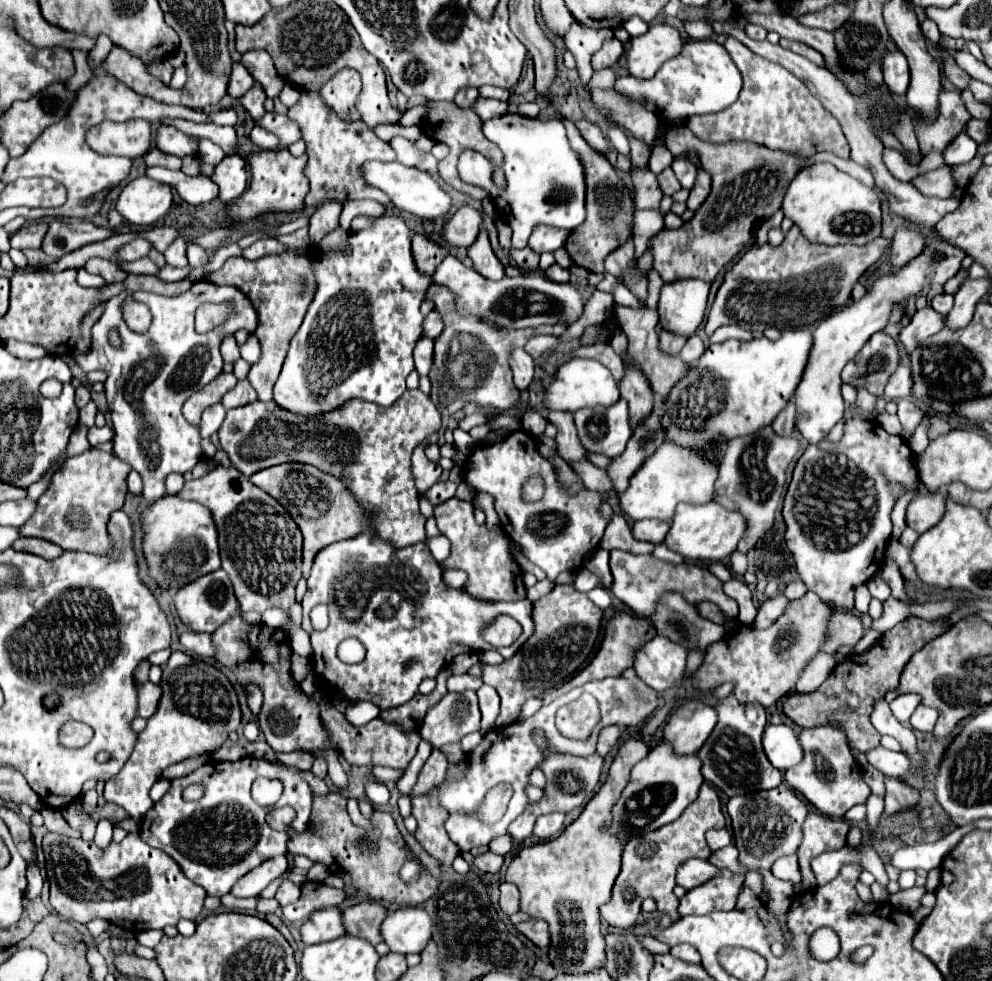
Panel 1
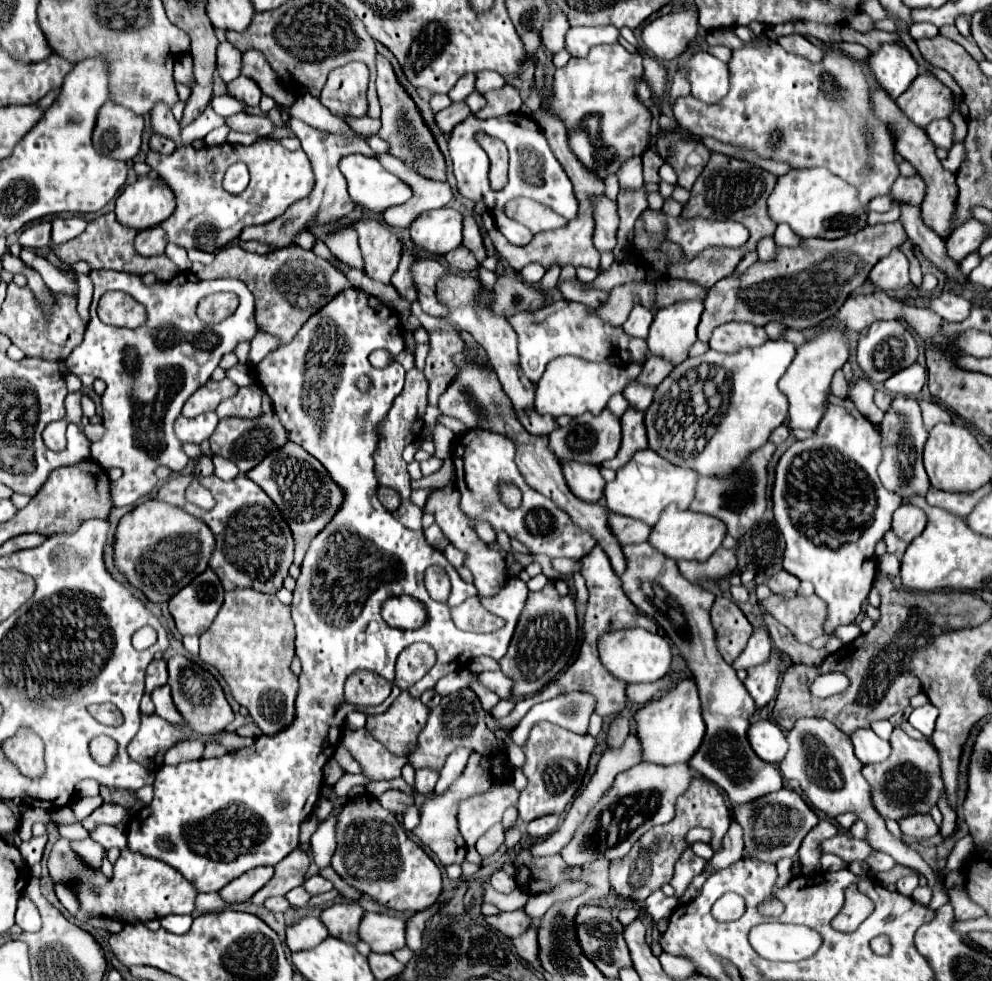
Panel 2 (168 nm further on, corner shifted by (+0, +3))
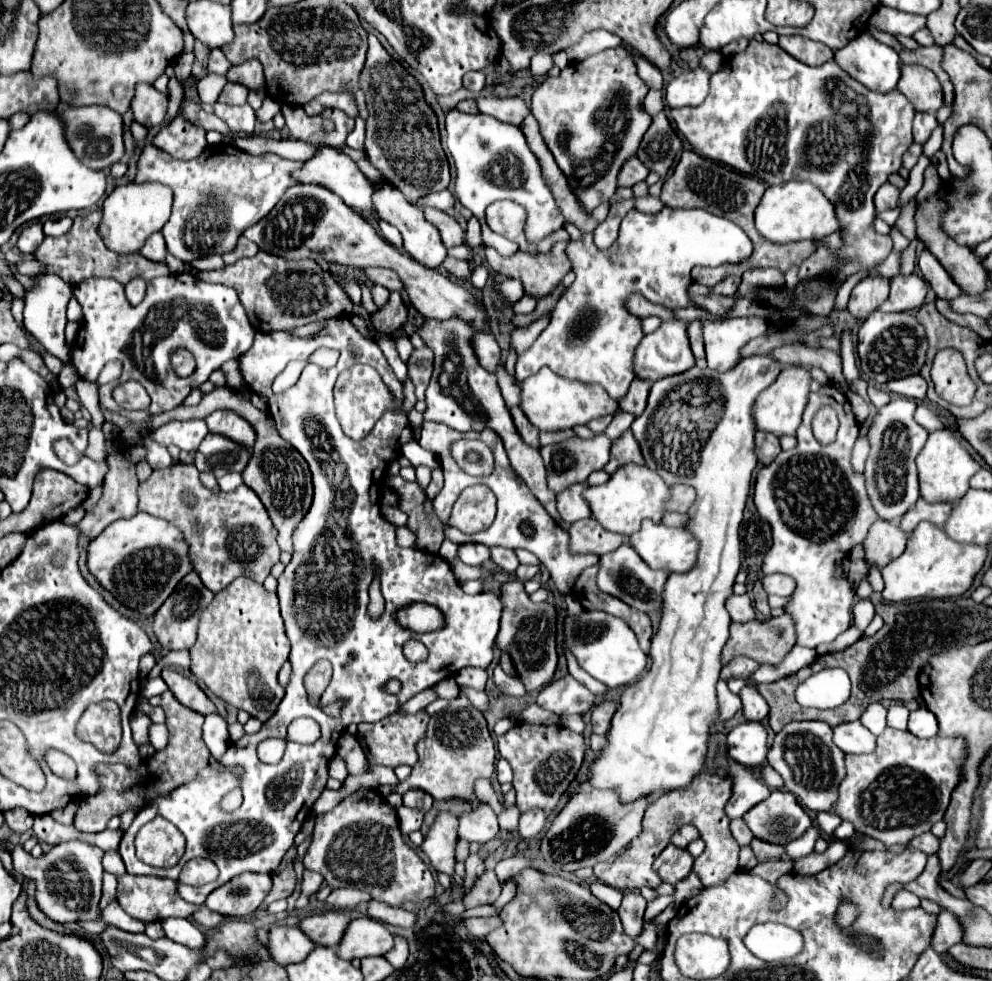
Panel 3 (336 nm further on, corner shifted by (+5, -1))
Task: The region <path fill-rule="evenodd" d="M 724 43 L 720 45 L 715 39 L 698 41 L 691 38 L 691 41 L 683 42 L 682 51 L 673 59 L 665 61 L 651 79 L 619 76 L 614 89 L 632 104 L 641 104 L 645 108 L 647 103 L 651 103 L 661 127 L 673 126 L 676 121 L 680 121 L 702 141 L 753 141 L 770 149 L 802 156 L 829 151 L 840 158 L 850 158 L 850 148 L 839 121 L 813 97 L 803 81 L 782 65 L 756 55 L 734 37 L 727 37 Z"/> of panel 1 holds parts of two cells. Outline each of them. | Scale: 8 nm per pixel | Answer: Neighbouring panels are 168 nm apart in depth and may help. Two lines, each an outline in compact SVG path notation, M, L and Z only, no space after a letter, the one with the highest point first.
M727 37L724 43L724 49L742 75L741 92L737 101L723 111L686 119L685 124L698 139L714 143L753 141L802 156L829 151L840 158L850 158L850 148L839 121L813 97L803 81L782 65L756 55L734 37Z
M715 39L683 42L680 53L665 61L651 79L636 79L632 76L617 77L615 91L626 97L632 104L641 104L643 108L651 103L658 118L658 124L666 128L676 121L686 122L688 117L723 111L735 103L742 88L742 75L731 59L724 45Z

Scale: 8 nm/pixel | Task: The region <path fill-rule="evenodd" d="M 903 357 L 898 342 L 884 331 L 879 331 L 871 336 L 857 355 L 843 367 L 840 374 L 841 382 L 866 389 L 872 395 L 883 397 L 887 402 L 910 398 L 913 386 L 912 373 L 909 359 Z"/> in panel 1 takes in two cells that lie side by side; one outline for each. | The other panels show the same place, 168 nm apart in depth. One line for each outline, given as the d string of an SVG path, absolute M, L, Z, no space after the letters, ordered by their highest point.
M879 331L843 367L841 382L882 397L887 380L897 370L903 357L898 342L884 331Z
M903 358L900 360L897 370L887 380L882 397L887 402L898 402L901 399L910 398L912 396L912 386L910 362L909 359Z

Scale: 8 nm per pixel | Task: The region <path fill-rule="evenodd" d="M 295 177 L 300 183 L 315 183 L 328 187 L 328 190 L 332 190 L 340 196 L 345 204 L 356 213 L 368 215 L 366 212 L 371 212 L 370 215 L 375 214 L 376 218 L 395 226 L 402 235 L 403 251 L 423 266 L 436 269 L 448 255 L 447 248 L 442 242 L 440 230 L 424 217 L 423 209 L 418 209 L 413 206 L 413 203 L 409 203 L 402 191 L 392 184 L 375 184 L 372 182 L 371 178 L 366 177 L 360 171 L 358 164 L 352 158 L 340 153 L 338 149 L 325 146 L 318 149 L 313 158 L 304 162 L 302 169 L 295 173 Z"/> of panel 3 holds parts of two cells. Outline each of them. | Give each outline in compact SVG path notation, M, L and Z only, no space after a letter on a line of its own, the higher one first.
M323 146L318 149L313 158L304 162L302 169L295 173L295 177L300 183L315 183L328 187L328 190L332 190L332 192L340 196L345 204L356 211L356 213L368 215L366 212L371 212L370 215L375 214L375 203L373 203L375 182L372 182L371 178L366 177L360 171L358 164L352 158L340 153L334 147Z
M390 183L375 184L373 203L375 203L376 218L388 222L400 231L403 240L403 251L407 252L416 262L427 266L427 268L436 269L442 264L442 261L448 255L447 248L444 247L442 242L440 230L424 217L423 209L418 209L413 206L413 203L409 203L402 191Z

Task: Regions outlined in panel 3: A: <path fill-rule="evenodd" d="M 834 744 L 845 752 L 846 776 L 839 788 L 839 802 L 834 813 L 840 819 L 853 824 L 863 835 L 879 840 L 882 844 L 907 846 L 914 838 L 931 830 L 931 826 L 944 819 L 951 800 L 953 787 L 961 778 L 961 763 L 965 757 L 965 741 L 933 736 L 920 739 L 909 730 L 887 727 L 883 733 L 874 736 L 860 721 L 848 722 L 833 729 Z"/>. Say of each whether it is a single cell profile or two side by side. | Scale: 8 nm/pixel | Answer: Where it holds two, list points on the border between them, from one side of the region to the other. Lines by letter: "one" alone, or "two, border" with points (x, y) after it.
A: two, border (877, 737), (875, 749), (872, 753), (849, 753), (847, 755)

